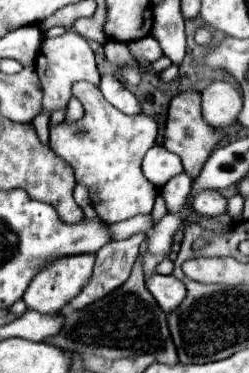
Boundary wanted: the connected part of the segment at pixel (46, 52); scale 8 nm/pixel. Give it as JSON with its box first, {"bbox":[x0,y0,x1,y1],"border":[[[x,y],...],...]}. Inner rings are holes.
{"bbox":[37,32,99,112],"border":[[[65,32],[59,38],[49,38],[43,40],[41,52],[37,58],[37,76],[41,80],[43,88],[43,108],[41,112],[55,112],[55,110],[65,110],[69,100],[71,100],[71,86],[79,80],[87,80],[95,86],[99,86],[99,70],[95,64],[95,54],[89,48],[87,40],[79,36],[77,32]]]}

